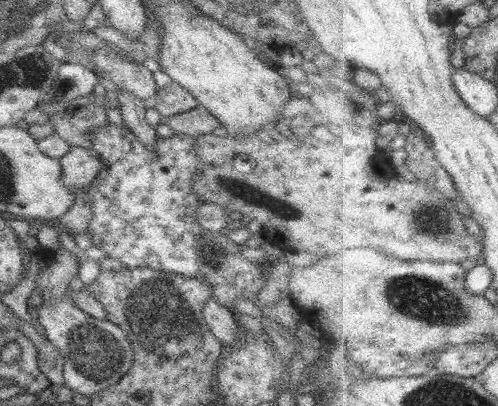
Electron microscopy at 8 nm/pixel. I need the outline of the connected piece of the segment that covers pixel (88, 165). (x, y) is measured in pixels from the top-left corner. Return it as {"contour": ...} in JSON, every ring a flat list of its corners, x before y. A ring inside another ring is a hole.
{"contour":[[72,146,62,157,58,158,62,170,62,184,83,189,94,181,104,164,96,159,94,152,84,146]]}

